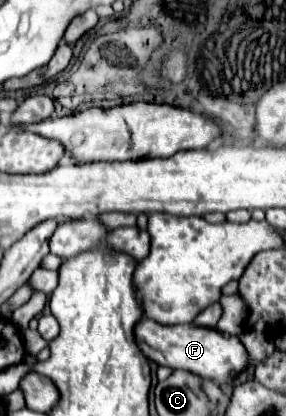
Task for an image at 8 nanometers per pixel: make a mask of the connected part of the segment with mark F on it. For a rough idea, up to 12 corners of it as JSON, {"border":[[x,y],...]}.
{"border":[[144,317],[136,341],[158,365],[218,385],[250,357],[236,335]]}

